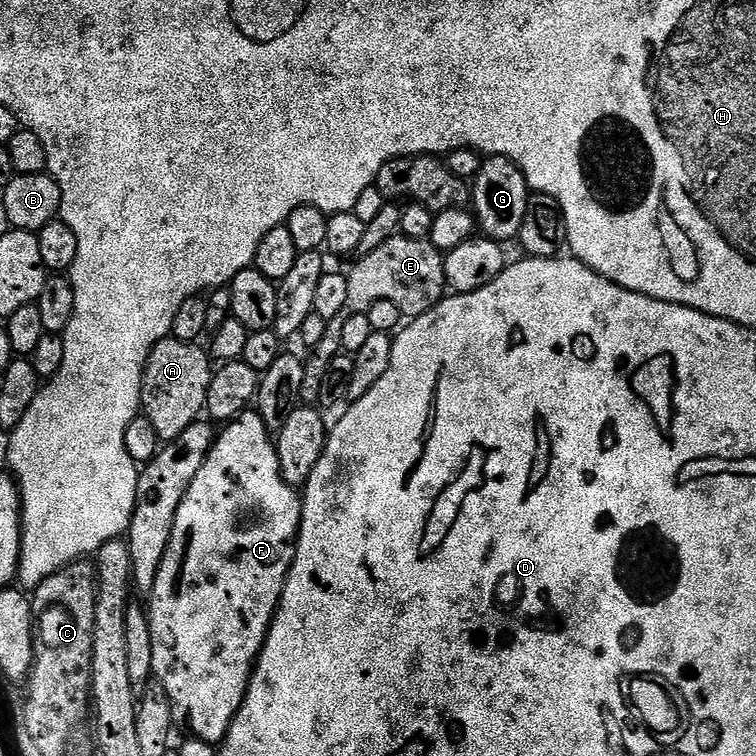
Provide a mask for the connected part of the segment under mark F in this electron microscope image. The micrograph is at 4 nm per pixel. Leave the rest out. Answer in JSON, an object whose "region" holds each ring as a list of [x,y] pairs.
{"region":[[[246,411],[225,428],[228,429],[221,436],[219,433],[215,437],[202,470],[198,470],[194,482],[190,482],[190,490],[186,490],[186,498],[182,498],[178,506],[166,558],[162,558],[162,566],[158,570],[158,578],[154,582],[154,590],[148,600],[153,647],[151,659],[153,677],[157,683],[165,687],[166,694],[169,695],[172,719],[179,727],[187,725],[191,731],[189,733],[195,739],[205,740],[214,745],[219,745],[228,737],[232,720],[242,706],[244,695],[248,693],[248,683],[252,681],[254,665],[260,659],[260,651],[264,649],[264,639],[267,638],[268,628],[276,616],[276,607],[280,605],[284,583],[296,557],[296,537],[300,534],[300,519],[302,518],[301,493],[284,480],[284,475],[280,472],[273,433],[264,424],[259,411]]]}

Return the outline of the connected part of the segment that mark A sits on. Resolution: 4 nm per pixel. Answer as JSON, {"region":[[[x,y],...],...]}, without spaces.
{"region":[[[161,338],[158,343],[153,344],[152,353],[144,361],[144,377],[138,404],[142,414],[154,425],[154,430],[158,430],[161,442],[176,440],[178,434],[186,430],[186,426],[197,423],[205,415],[214,361],[200,347],[199,343]]]}

